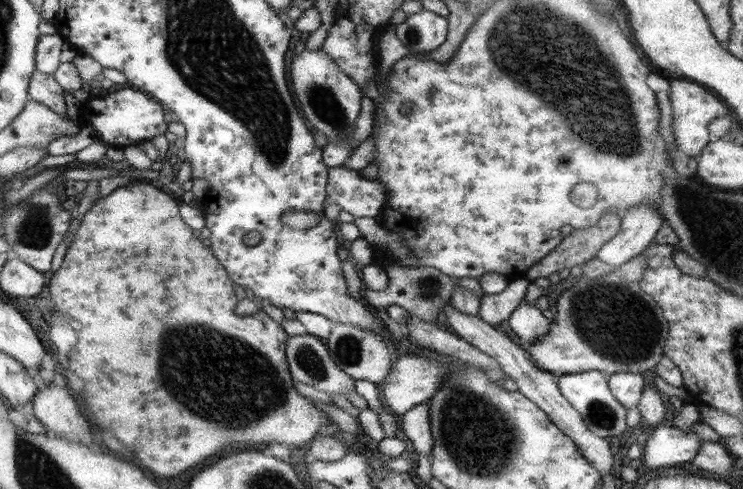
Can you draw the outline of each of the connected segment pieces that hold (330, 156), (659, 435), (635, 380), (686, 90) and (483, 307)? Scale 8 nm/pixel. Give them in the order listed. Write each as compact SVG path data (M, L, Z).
M301 46L297 53L291 58L291 92L299 104L299 110L303 118L313 126L316 132L321 132L326 138L326 144L322 146L322 158L327 168L344 166L346 159L351 156L357 146L353 145L353 132L355 120L359 114L359 104L363 97L361 88L357 86L339 67L335 65L333 59L327 53L321 51L321 47L316 50L303 49Z
M659 424L647 439L642 457L647 468L675 466L693 460L699 446L700 440L695 433Z
M617 372L607 376L607 384L615 400L626 410L637 406L637 401L645 386L639 374L629 372Z
M671 80L669 86L668 98L671 104L675 147L682 157L697 157L710 141L707 123L713 118L727 115L727 108L715 96L712 96L706 89L697 86L697 84L691 84L691 82L685 82L685 80Z
M522 277L508 281L507 286L498 294L483 295L479 300L478 318L492 327L498 326L503 320L507 321L511 312L523 300L530 282Z

